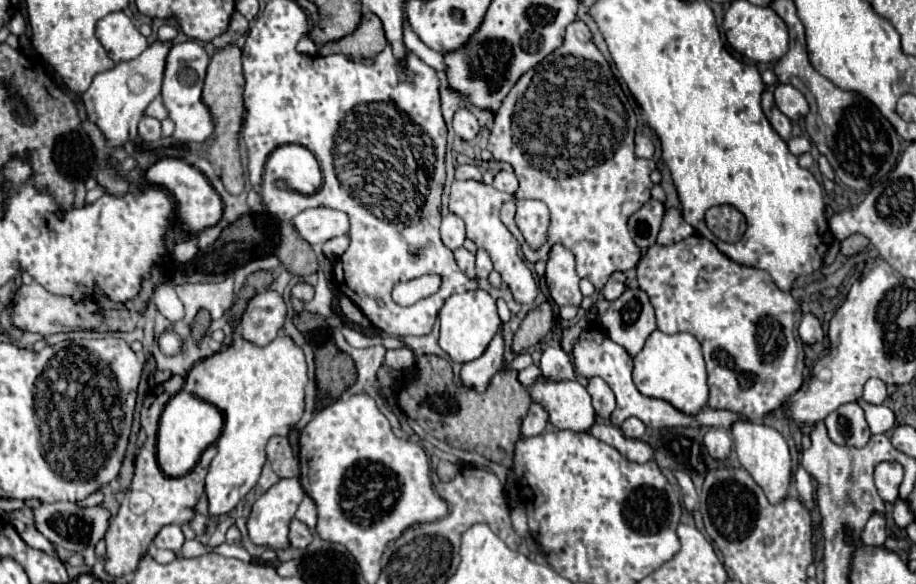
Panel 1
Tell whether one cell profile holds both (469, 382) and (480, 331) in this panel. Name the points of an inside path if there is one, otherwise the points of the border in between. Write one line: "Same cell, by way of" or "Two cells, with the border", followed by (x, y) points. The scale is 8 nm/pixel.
Two cells, with the border (461, 365), (480, 358), (490, 345), (490, 342), (497, 336), (499, 329), (502, 328)

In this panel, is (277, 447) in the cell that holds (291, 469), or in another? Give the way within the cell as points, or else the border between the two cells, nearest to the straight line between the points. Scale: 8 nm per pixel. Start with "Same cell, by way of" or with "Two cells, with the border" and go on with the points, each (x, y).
Same cell, by way of (280, 458)

